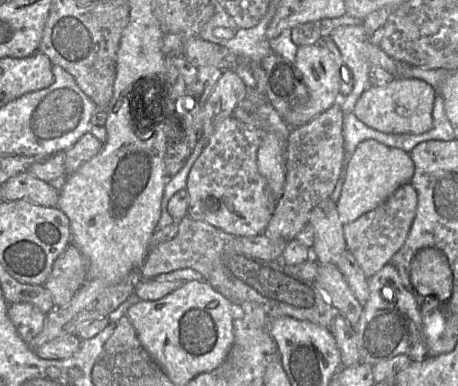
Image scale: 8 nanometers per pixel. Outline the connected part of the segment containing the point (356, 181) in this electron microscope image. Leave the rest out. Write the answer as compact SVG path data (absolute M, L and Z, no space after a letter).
M372 139L359 143L349 158L341 195L336 202L341 223L343 225L352 223L374 210L398 188L410 183L414 171L414 163L408 153L387 147Z

